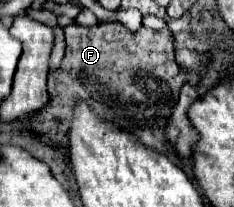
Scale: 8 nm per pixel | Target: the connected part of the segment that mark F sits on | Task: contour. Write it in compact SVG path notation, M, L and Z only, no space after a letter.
M98 22L96 26L90 26L90 28L80 26L80 24L70 24L64 28L64 34L66 34L66 56L64 56L62 64L54 72L50 72L50 76L48 76L50 102L42 110L38 110L36 114L18 118L16 122L22 122L24 128L28 132L32 132L34 136L38 136L44 144L68 148L68 132L70 132L70 124L74 118L74 104L82 100L94 110L94 114L100 120L108 120L110 124L116 124L116 128L130 132L136 140L140 140L140 144L166 154L176 164L180 164L184 168L184 172L192 178L190 164L184 164L164 140L166 118L168 118L174 102L178 100L182 84L188 82L188 84L196 86L200 80L198 74L192 74L192 70L182 70L178 66L178 62L174 58L172 30L170 28L152 30L152 28L142 26L140 30L132 32L126 26L122 26L120 22Z

